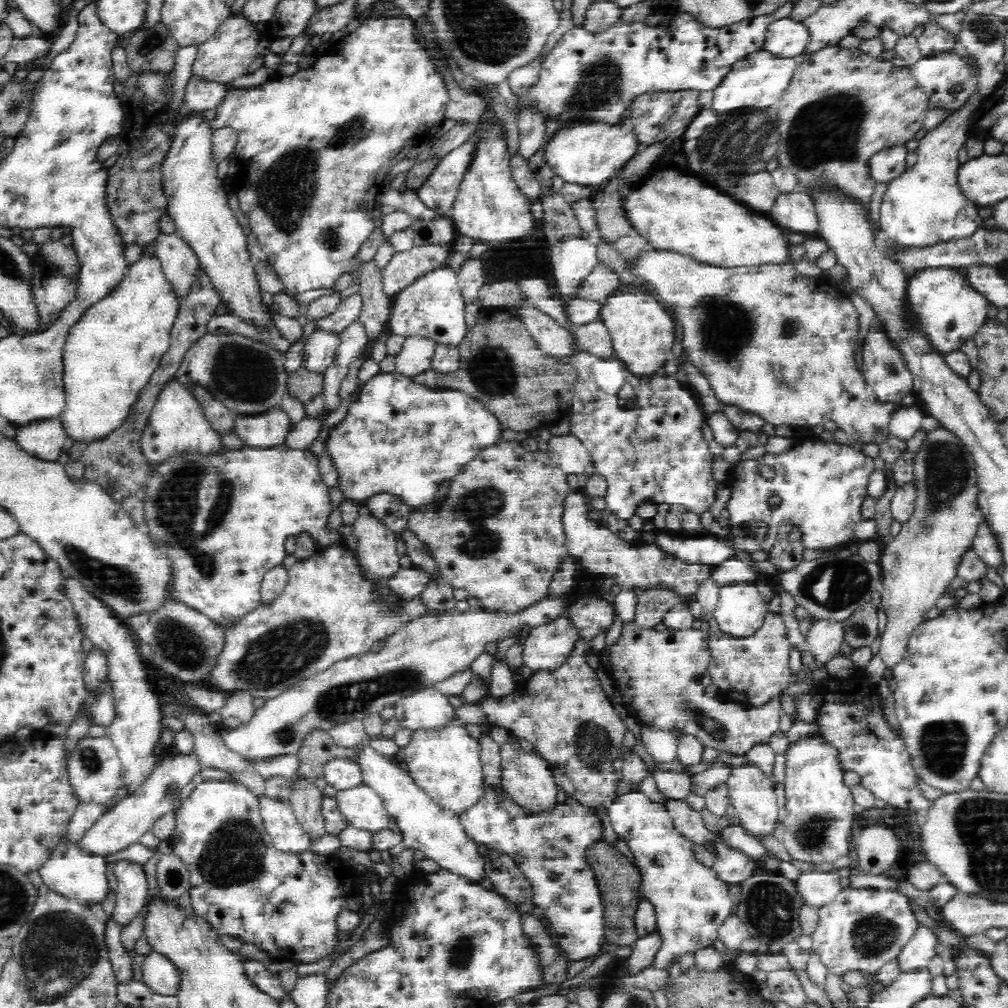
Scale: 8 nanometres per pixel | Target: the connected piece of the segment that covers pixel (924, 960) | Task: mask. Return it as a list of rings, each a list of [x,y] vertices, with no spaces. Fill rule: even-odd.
[[[918,926],[914,928],[908,942],[903,944],[902,950],[897,956],[902,971],[911,971],[920,967],[926,967],[931,958],[936,954],[938,944],[936,932],[929,927]]]

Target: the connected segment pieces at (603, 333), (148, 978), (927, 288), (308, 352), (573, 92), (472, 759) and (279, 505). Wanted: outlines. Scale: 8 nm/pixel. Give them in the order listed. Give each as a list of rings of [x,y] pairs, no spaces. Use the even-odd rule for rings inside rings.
[[[594,318],[588,324],[574,328],[574,331],[581,352],[588,352],[602,360],[610,360],[614,356],[609,330],[599,318]]]
[[[151,951],[140,964],[142,980],[154,993],[176,996],[177,976],[174,967],[161,954]]]
[[[925,268],[911,272],[908,295],[920,323],[930,333],[932,343],[942,354],[960,349],[966,340],[974,337],[978,327],[987,320],[986,314],[992,305],[982,293],[972,287],[970,279],[966,277],[966,270],[953,268]]]
[[[317,325],[304,340],[302,364],[312,371],[324,371],[334,360],[339,344],[339,333]]]
[[[676,8],[674,9],[674,16],[660,22],[660,24],[648,24],[646,19],[644,20],[615,20],[608,28],[596,29],[596,32],[591,32],[590,29],[586,29],[584,26],[573,27],[568,30],[566,34],[562,34],[558,38],[558,42],[554,44],[554,48],[548,52],[548,56],[544,58],[542,62],[540,72],[538,72],[538,80],[534,84],[528,85],[521,93],[522,94],[512,94],[512,102],[508,104],[508,114],[514,118],[514,120],[519,120],[527,111],[534,113],[536,117],[540,117],[543,122],[554,122],[558,128],[564,130],[564,128],[570,128],[574,124],[592,124],[602,122],[604,124],[609,124],[614,126],[618,124],[620,118],[624,112],[628,111],[636,102],[639,97],[645,95],[662,95],[662,92],[678,92],[682,90],[694,90],[698,92],[704,92],[704,90],[714,90],[718,85],[720,85],[725,77],[732,71],[733,65],[737,63],[738,60],[743,60],[746,56],[763,50],[765,44],[766,34],[768,33],[768,26],[772,22],[772,14],[765,14],[760,16],[755,16],[754,18],[744,19],[739,21],[734,21],[733,23],[722,25],[720,28],[712,28],[708,25],[702,24],[698,17],[694,17],[692,13],[682,11]]]
[[[454,713],[439,727],[412,731],[410,742],[403,746],[404,760],[410,775],[422,790],[442,808],[452,809],[459,814],[484,794],[480,746],[480,740],[468,733],[466,723]]]
[[[286,443],[274,448],[250,448],[244,446],[238,450],[227,449],[224,454],[218,456],[198,456],[197,454],[182,454],[176,458],[170,458],[162,462],[160,468],[152,471],[147,482],[144,484],[145,494],[143,498],[143,518],[147,529],[159,542],[161,548],[169,552],[169,556],[174,560],[174,571],[177,572],[177,584],[175,585],[175,596],[178,602],[206,614],[215,623],[218,623],[224,630],[236,628],[238,622],[252,610],[260,606],[261,595],[260,588],[263,577],[276,566],[282,565],[285,552],[285,543],[289,536],[308,535],[318,551],[323,551],[333,547],[344,546],[343,536],[339,530],[330,526],[330,513],[333,510],[332,498],[330,498],[330,486],[322,480],[320,475],[320,466],[318,466],[318,454],[310,449],[295,449],[288,447]]]

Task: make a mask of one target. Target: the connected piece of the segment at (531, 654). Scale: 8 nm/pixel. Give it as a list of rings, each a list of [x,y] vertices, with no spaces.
[[[558,617],[554,618],[554,620],[549,620],[547,623],[536,625],[532,628],[532,632],[530,632],[524,643],[524,665],[534,672],[557,670],[577,650],[576,642],[581,637],[581,630],[570,617]]]

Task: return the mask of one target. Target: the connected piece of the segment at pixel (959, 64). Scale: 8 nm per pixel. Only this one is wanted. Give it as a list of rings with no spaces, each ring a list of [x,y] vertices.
[[[955,53],[954,55],[938,55],[930,58],[923,57],[916,60],[916,63],[909,64],[908,68],[928,96],[931,109],[949,108],[953,111],[958,106],[962,106],[970,94],[975,91],[976,78],[970,77],[968,74],[968,70],[971,68],[966,67],[967,62],[970,64],[970,58],[962,61],[962,58]]]

